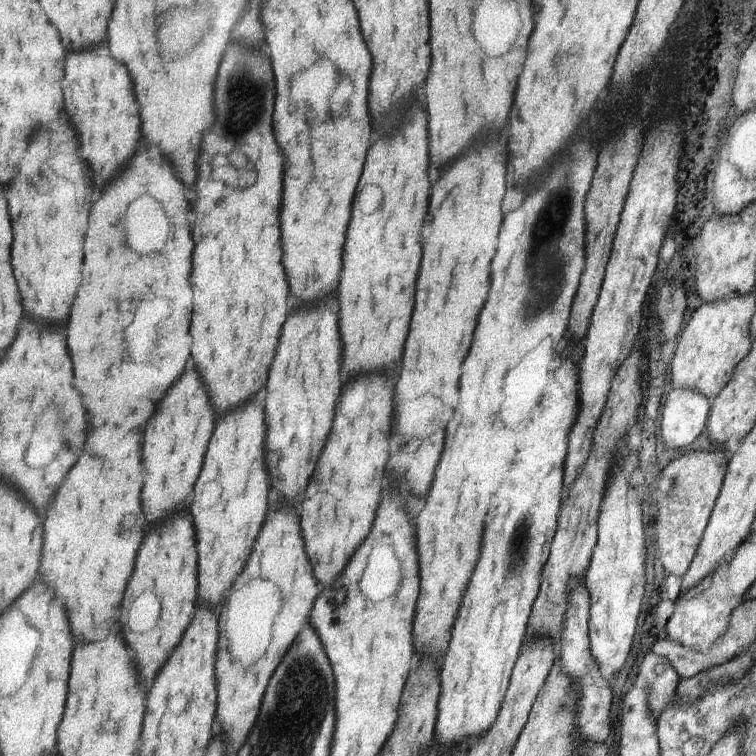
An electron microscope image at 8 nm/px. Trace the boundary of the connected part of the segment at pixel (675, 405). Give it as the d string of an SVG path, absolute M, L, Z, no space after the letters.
M672 389L665 397L659 418L659 434L665 449L689 448L706 428L711 399L696 389Z

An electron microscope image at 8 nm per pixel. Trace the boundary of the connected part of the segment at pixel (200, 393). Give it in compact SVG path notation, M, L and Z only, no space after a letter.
M191 368L159 402L151 422L145 430L143 466L147 466L147 490L143 490L143 506L147 506L147 520L157 522L169 512L183 506L194 492L193 486L202 474L211 434L217 424L217 412L205 388L201 374Z

